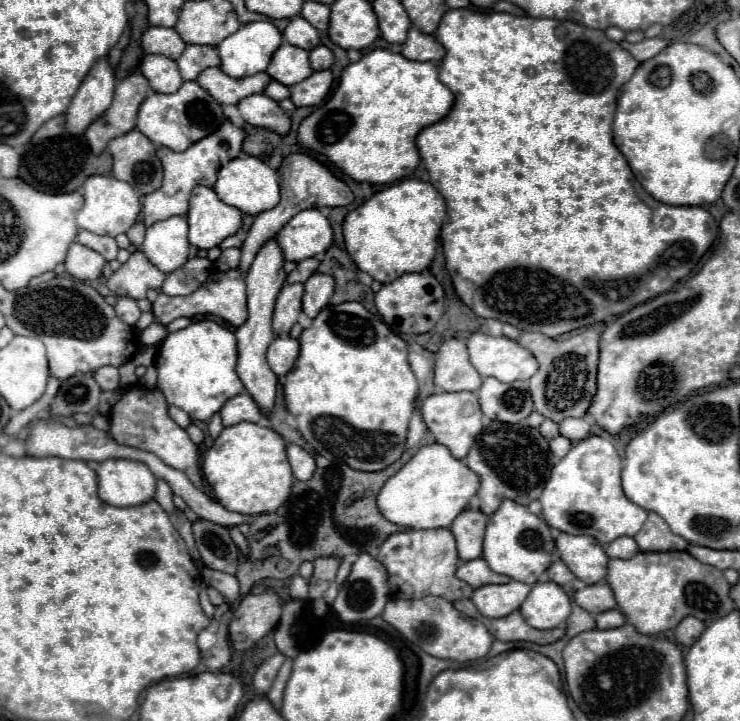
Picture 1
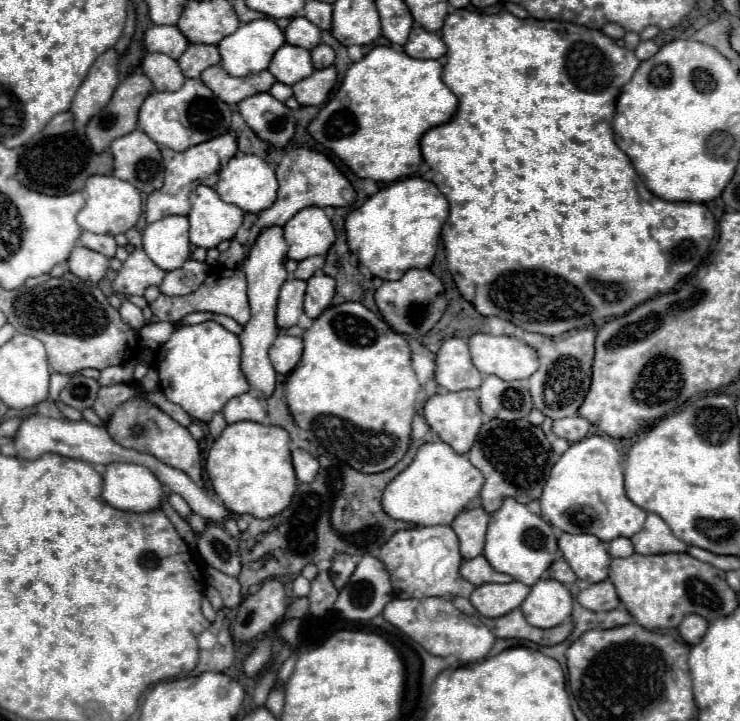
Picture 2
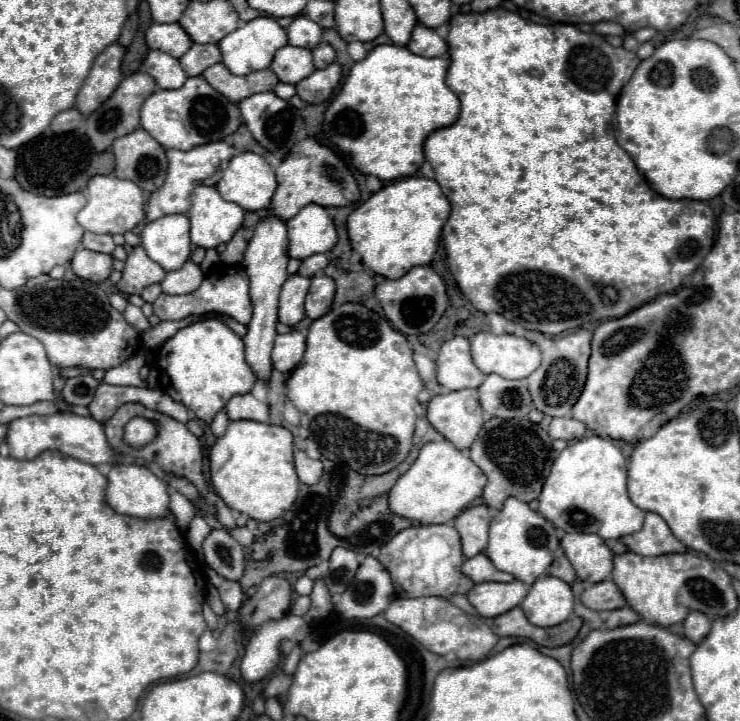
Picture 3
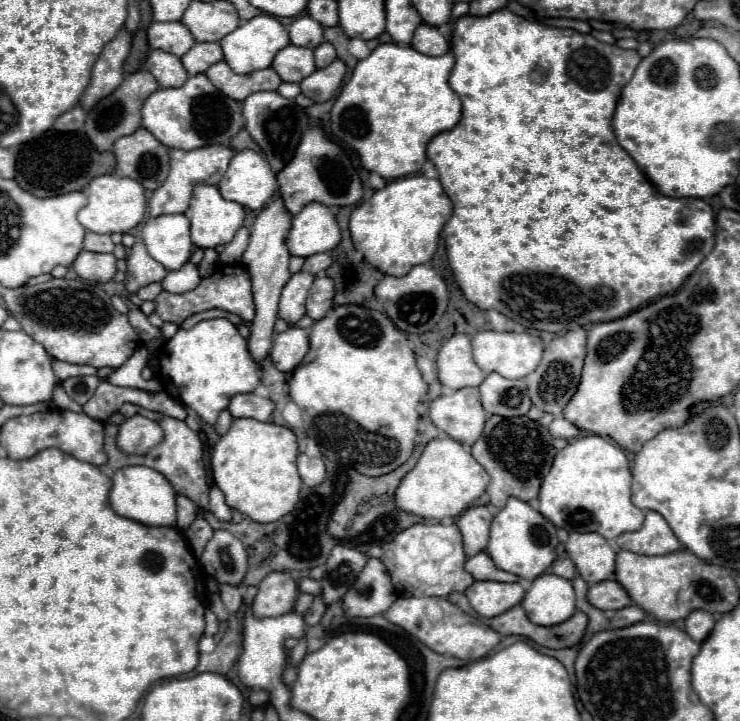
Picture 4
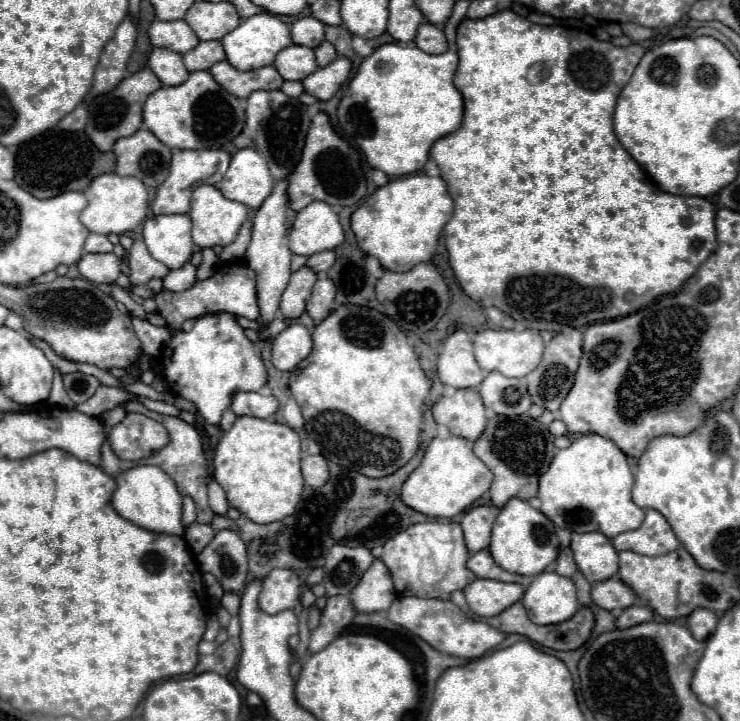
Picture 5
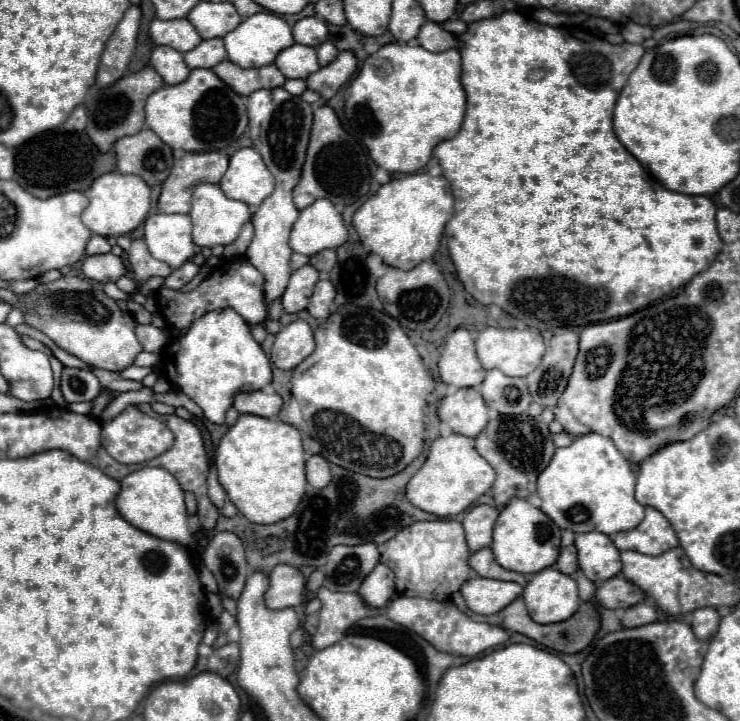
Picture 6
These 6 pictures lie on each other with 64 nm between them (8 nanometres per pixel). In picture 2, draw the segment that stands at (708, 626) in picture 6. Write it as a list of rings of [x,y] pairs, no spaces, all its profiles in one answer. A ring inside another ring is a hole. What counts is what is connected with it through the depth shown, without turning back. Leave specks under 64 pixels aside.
[[[688,614],[682,620],[682,624],[678,626],[678,632],[680,632],[680,636],[682,636],[682,640],[686,644],[694,646],[694,644],[698,644],[702,640],[706,628],[708,628],[708,620],[706,618],[702,618],[698,614]]]

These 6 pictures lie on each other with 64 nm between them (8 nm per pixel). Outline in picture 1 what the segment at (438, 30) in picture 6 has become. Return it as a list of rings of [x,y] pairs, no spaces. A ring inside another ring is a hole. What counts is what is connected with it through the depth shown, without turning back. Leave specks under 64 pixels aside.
[[[412,26],[408,30],[406,42],[402,44],[402,54],[406,58],[418,60],[418,62],[440,62],[444,58],[446,50],[432,34],[424,34]]]

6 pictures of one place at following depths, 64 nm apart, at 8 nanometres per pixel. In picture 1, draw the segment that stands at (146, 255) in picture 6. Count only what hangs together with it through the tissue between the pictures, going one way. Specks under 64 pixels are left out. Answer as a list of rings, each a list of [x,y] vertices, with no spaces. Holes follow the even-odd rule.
[[[136,250],[130,258],[108,278],[108,288],[114,296],[128,296],[128,298],[146,298],[146,290],[158,290],[164,282],[166,274],[160,272],[144,252]]]

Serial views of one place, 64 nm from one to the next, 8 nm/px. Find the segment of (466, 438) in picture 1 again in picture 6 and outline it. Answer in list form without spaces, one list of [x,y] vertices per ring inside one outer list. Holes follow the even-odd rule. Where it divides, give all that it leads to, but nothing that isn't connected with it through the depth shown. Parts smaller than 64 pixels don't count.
[[[460,388],[456,394],[452,396],[446,396],[440,400],[440,406],[438,406],[438,418],[442,422],[446,422],[452,432],[456,434],[462,434],[462,436],[468,436],[468,438],[474,438],[478,436],[486,424],[488,424],[488,406],[484,402],[484,398],[480,396],[480,392],[476,388]]]

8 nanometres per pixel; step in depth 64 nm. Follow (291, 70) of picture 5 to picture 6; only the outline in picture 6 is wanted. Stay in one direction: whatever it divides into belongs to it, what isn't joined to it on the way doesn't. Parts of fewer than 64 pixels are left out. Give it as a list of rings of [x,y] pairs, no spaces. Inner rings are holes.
[[[292,44],[290,48],[282,50],[276,56],[276,66],[286,78],[308,78],[320,68],[316,50],[304,44]]]

